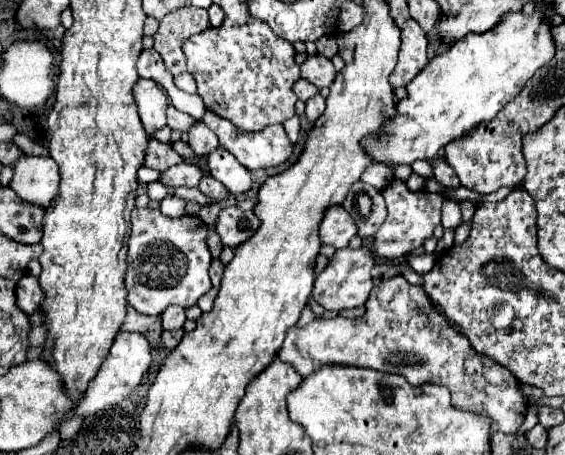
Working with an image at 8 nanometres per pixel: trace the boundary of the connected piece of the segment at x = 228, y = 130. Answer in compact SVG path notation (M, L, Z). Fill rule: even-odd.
M205 112L203 116L203 122L217 134L219 138L219 144L229 150L247 170L259 170L259 168L275 168L283 162L287 162L293 154L293 142L287 138L285 134L285 128L281 124L275 124L275 126L267 126L267 130L261 130L261 132L243 132L239 130L237 126L233 126L231 122L227 122L225 118L221 116L215 116L215 112Z

